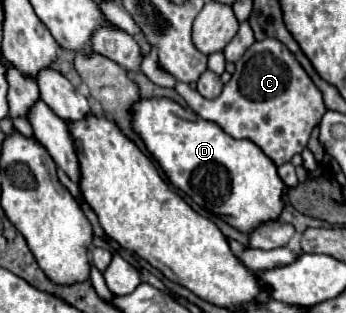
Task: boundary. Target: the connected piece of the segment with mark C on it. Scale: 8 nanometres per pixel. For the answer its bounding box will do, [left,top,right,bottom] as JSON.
[175,38,327,166]

